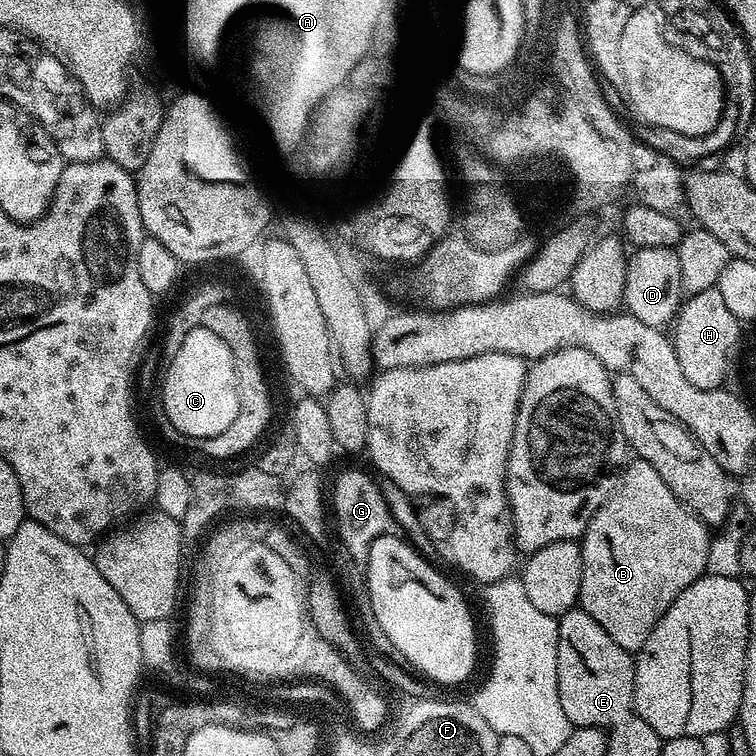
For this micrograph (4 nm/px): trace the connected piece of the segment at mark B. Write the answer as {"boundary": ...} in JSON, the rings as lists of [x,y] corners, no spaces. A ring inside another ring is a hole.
{"boundary":[[[633,459],[623,469],[620,487],[590,518],[579,541],[582,550],[579,607],[618,646],[635,654],[650,638],[662,614],[670,610],[674,598],[705,575],[711,544],[709,525],[702,523],[675,496],[650,462]]]}

